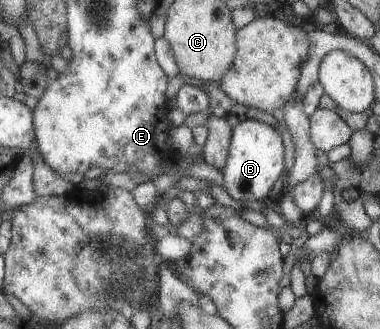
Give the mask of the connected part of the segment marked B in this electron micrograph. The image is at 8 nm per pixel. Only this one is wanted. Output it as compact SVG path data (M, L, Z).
M245 119L233 127L230 155L222 169L227 193L236 201L263 201L284 173L284 139L276 127Z

